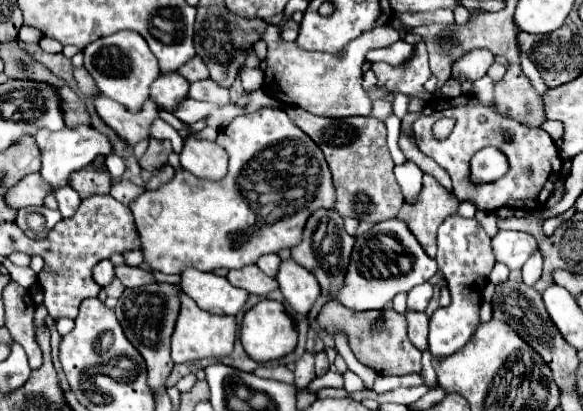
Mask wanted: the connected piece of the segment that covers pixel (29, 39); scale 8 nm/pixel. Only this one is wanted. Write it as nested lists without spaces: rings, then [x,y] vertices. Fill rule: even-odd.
[[[26,25],[20,29],[20,41],[22,43],[38,43],[40,39],[42,39],[42,33],[38,29],[26,27]]]

